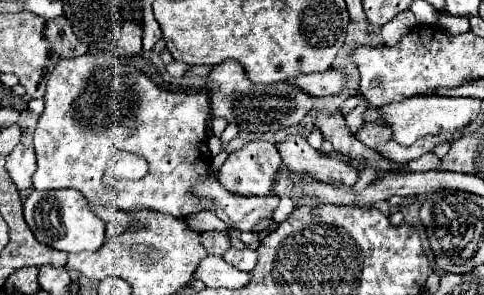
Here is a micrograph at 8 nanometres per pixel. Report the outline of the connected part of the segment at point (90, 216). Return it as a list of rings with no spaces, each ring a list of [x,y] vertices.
[[[31,190],[23,204],[23,216],[33,236],[51,248],[65,252],[97,250],[105,242],[105,222],[89,208],[83,194],[77,190]]]

